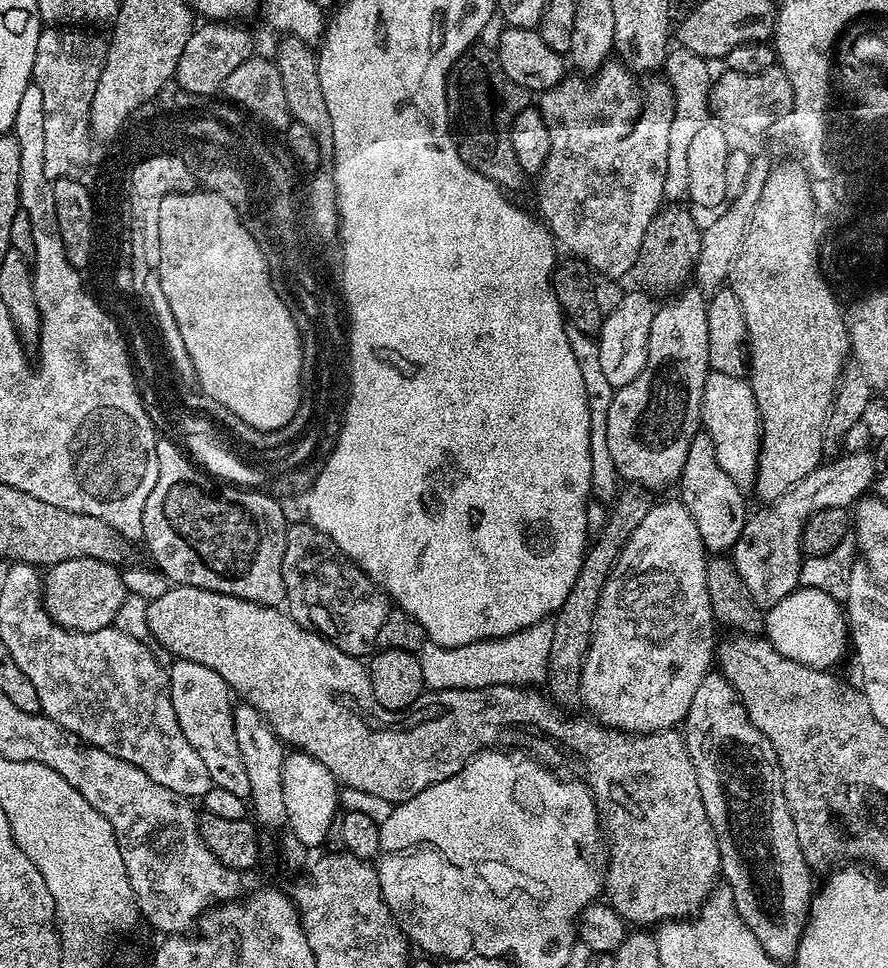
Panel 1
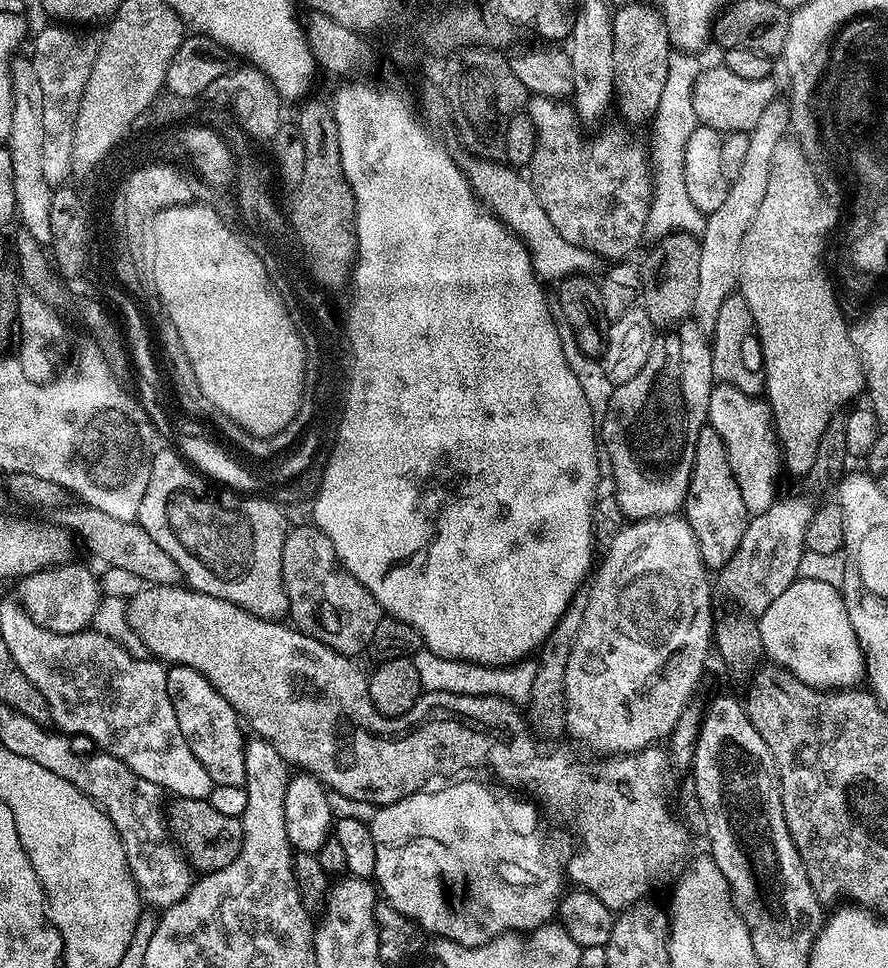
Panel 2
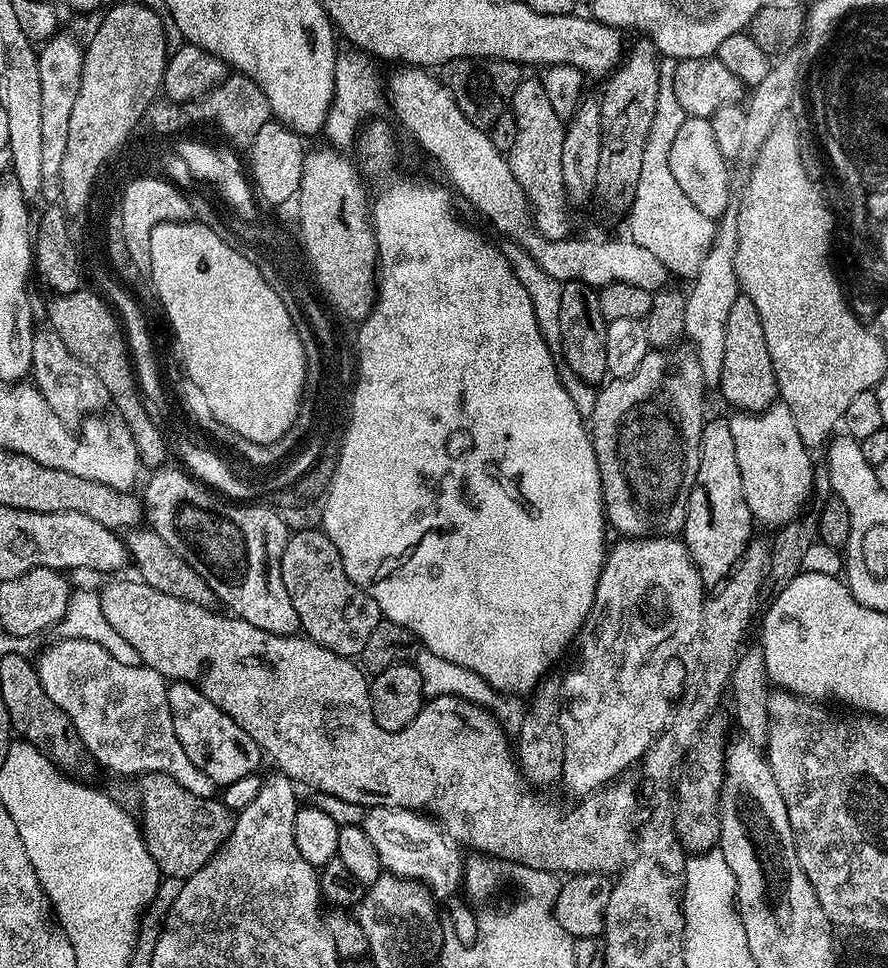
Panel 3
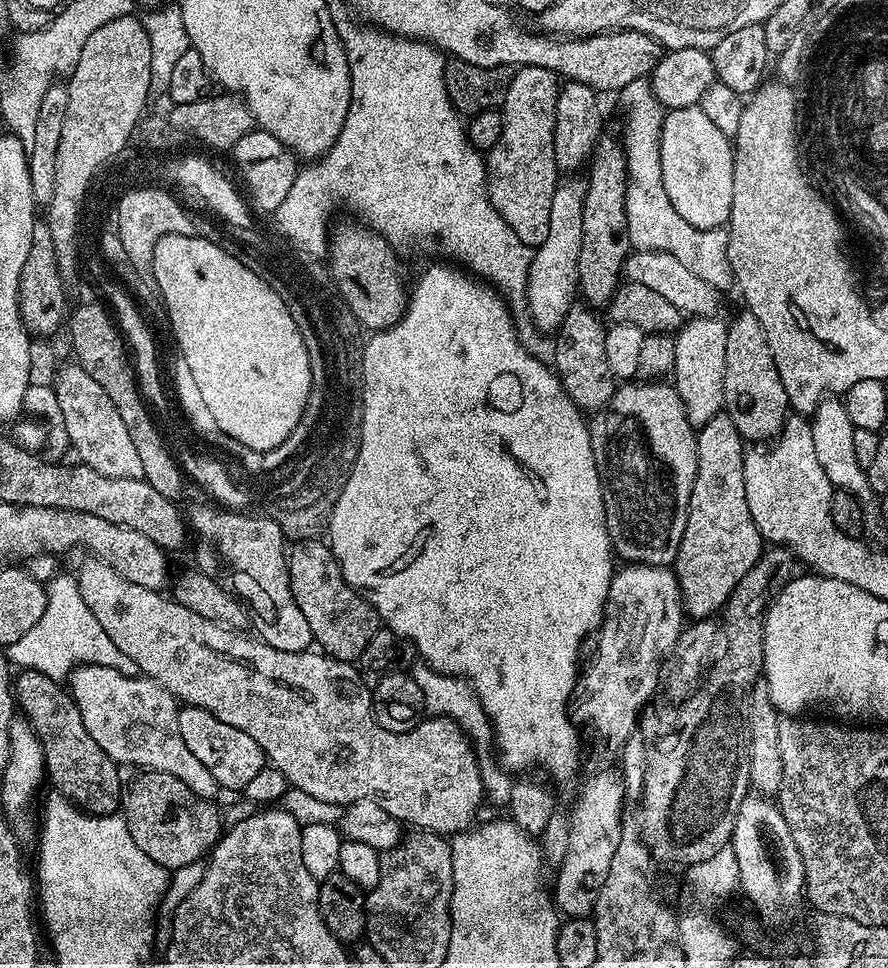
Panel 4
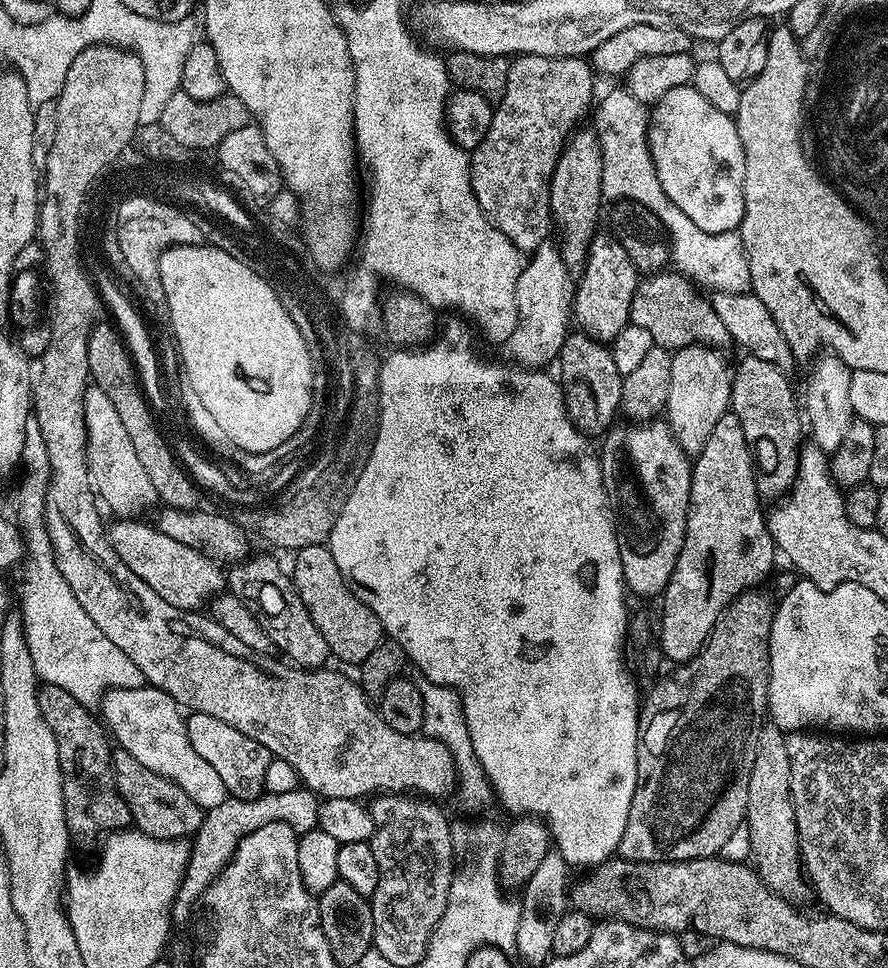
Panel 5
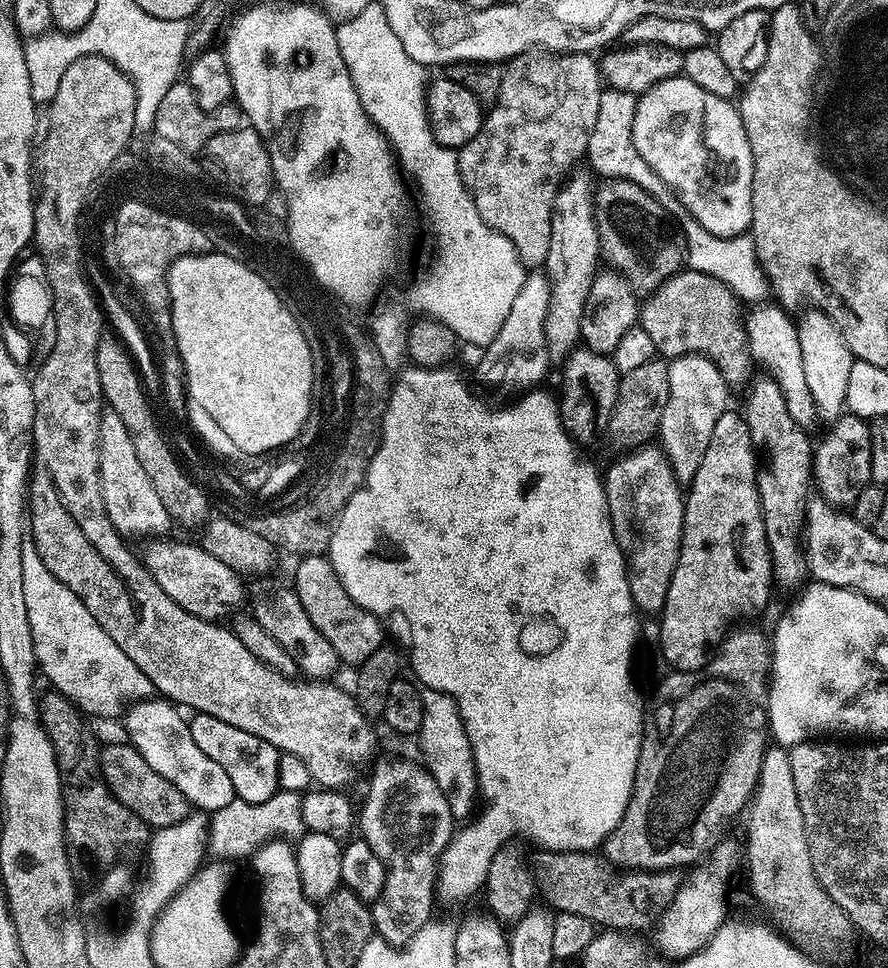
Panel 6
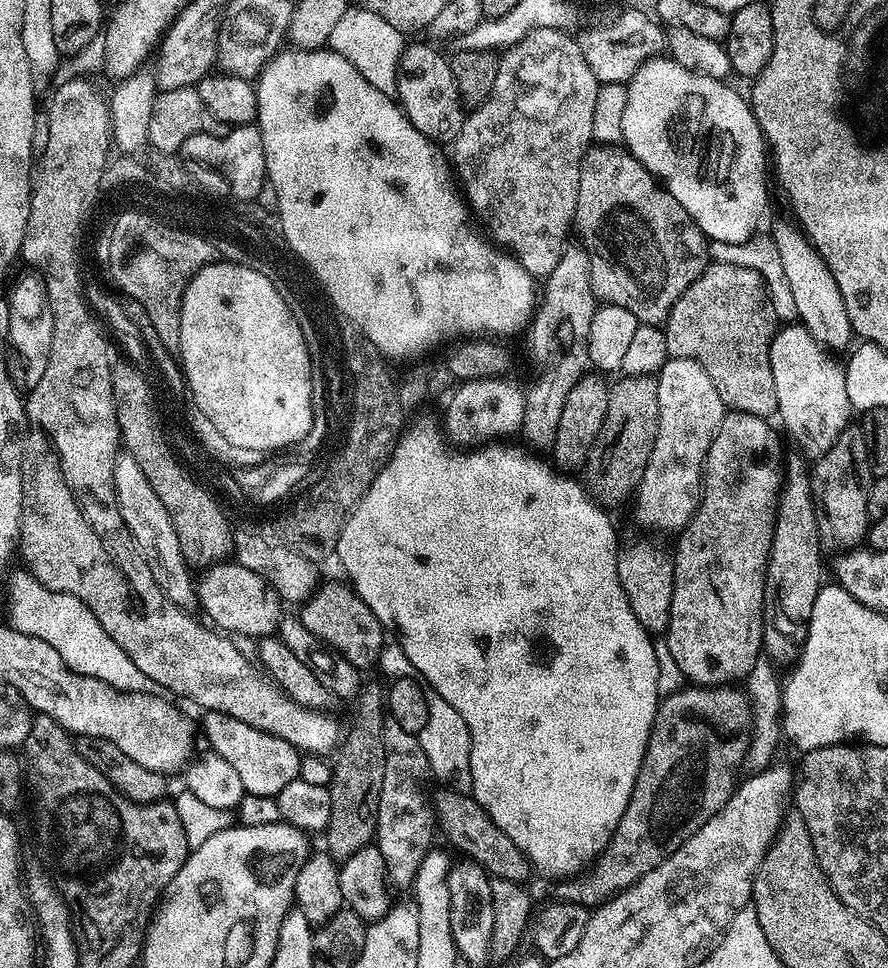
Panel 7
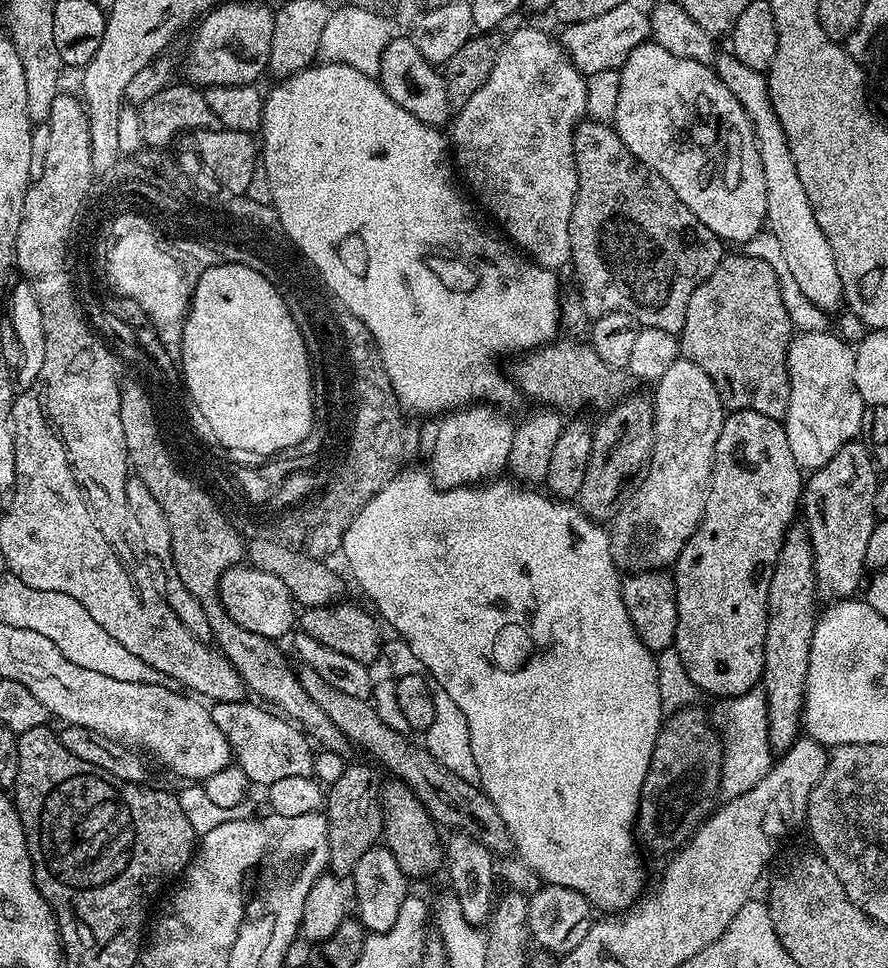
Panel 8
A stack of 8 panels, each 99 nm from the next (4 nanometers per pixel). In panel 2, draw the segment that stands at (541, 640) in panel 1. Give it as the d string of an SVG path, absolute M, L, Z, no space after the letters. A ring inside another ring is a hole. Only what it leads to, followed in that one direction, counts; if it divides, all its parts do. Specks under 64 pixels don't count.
M426 647L411 657L414 670L418 670L420 686L424 692L449 692L450 694L470 694L471 696L497 696L509 700L517 706L527 705L530 689L534 687L536 661L529 658L515 666L491 668L489 664L475 664L454 658L442 658Z

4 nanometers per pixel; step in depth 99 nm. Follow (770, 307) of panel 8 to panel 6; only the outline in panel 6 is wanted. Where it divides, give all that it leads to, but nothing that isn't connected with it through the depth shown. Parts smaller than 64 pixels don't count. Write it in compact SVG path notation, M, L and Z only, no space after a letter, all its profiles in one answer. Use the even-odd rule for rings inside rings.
M681 270L645 300L648 301L643 301L638 324L650 334L661 357L705 356L718 366L732 390L753 379L746 316L740 313L742 304L736 293L723 281L710 274Z

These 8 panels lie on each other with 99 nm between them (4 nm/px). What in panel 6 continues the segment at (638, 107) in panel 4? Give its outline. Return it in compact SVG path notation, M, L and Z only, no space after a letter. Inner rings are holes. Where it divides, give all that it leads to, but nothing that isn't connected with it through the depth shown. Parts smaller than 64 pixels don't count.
M605 87L601 91L600 101L598 102L598 119L594 122L594 130L590 130L586 164L593 173L602 174L601 177L621 178L642 186L642 190L650 193L664 208L672 210L678 204L675 192L669 188L666 182L662 182L662 178L658 178L658 174L654 174L654 170L650 170L646 158L642 158L642 154L638 154L638 146L634 146L634 110L636 109L637 99L637 93L627 92L626 90ZM685 215L682 234L686 243L686 264L691 271L710 274L727 284L741 301L749 305L760 306L770 296L770 279L760 263L760 255L756 251L756 242L751 235L743 236L715 236L710 230L696 221L695 218Z

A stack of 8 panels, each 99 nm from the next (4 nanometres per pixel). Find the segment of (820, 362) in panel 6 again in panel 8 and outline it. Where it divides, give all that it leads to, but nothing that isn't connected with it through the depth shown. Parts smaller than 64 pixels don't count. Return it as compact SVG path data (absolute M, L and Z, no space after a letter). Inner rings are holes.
M731 54L717 55L714 71L726 90L738 98L752 123L758 154L762 158L762 175L766 177L766 228L774 234L774 238L778 238L786 262L790 265L790 274L798 282L802 294L806 294L814 306L822 310L841 307L844 291L838 278L838 266L834 262L834 250L830 250L830 242L826 242L826 234L822 234L814 218L810 198L806 198L806 189L798 176L798 166L794 166L790 142L786 140L786 130L782 130L782 122L778 122L778 114L770 102L767 75L746 66Z

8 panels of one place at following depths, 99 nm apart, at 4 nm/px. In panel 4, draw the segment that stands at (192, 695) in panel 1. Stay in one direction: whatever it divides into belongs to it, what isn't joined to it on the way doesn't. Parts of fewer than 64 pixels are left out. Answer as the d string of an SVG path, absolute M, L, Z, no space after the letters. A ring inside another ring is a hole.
M184 706L178 714L178 730L182 730L182 742L190 749L190 754L214 774L217 785L221 789L236 788L242 790L246 782L251 782L258 775L258 770L266 766L266 757L262 746L250 738L250 734L242 734L242 730L234 730L234 726L226 726L226 722L218 722L214 714L201 708Z

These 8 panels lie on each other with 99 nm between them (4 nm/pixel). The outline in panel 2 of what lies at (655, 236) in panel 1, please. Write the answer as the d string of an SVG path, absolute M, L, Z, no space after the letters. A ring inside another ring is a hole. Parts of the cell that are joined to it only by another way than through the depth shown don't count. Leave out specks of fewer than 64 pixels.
M672 232L651 245L644 265L639 265L640 296L650 322L658 330L668 330L689 319L698 291L698 262L702 259L700 241L685 232Z

